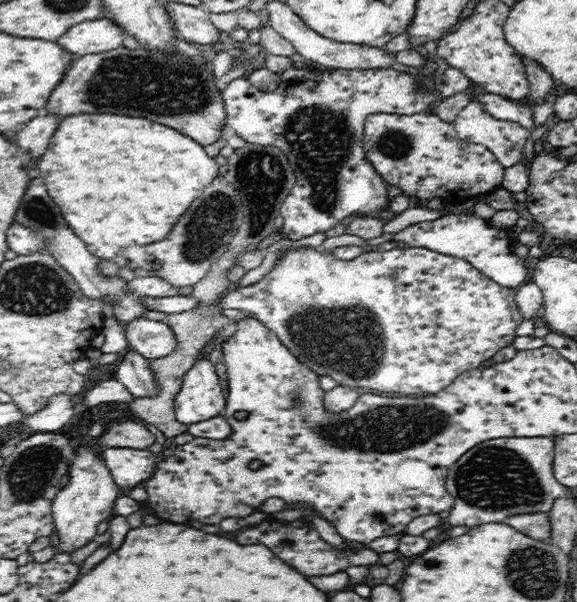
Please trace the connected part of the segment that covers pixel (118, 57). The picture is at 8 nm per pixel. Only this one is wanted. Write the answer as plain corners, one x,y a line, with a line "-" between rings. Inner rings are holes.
141,46
139,49
127,49
126,47
121,47
120,49
110,50
108,53
101,54
88,54
82,57
76,56
72,65
68,68
67,73
62,78
62,81
52,90
50,94
48,103
44,110
45,114
55,115
61,120
65,116
73,116
73,114
121,114
121,116
137,116
137,118
147,118
147,120
157,120
157,124
165,124
165,126
171,126
175,128
177,132
193,138
195,142
199,142
201,146
211,145
217,142
221,137
227,137
226,124
226,110
224,98
222,97
222,91
217,88
216,81
217,77
213,74
213,69
207,67
208,60
206,60
201,54
195,54
194,56
189,56
181,51
171,52
161,52
160,50
151,50
150,48
144,48

